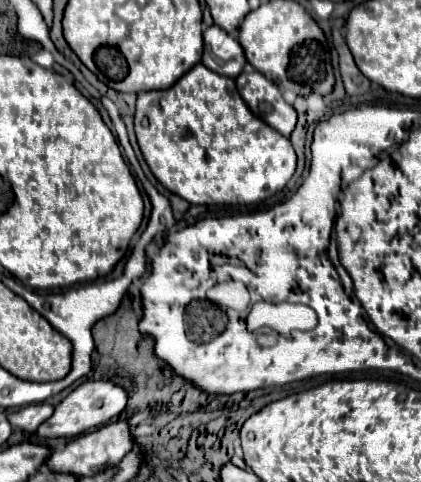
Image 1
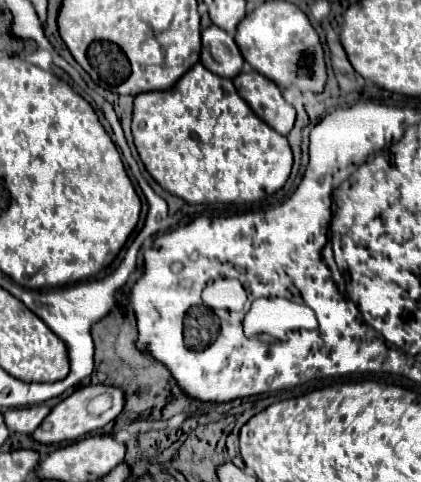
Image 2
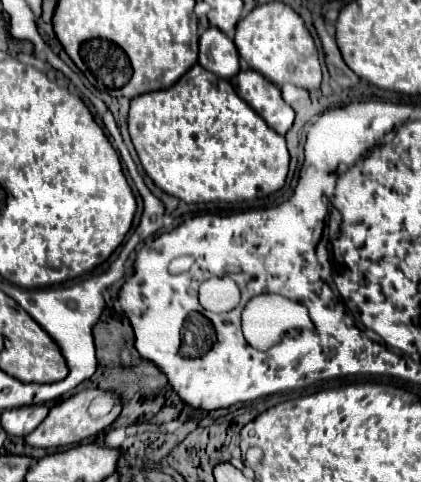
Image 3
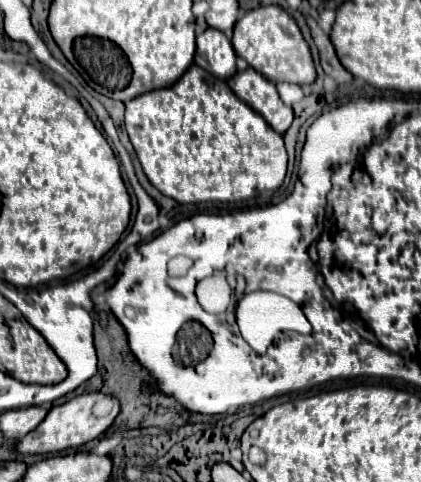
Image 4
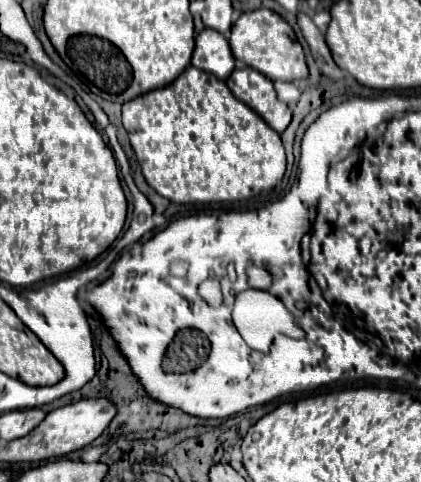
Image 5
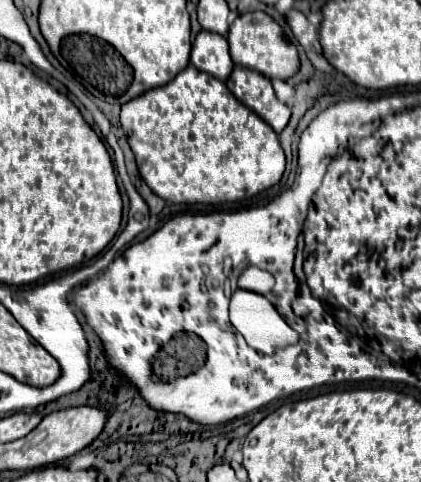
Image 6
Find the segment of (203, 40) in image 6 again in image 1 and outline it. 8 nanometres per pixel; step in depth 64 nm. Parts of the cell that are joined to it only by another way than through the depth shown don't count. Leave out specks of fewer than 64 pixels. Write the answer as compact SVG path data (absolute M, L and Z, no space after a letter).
M210 26L204 32L202 64L216 74L236 78L242 72L246 58L238 40L228 36L220 26Z

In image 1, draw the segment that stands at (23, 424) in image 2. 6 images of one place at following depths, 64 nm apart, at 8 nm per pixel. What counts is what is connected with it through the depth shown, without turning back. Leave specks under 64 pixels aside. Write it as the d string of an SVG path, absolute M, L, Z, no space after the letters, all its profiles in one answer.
M42 402L42 404L30 404L30 406L24 406L20 408L18 412L12 412L8 414L8 422L12 424L12 428L18 428L18 430L26 430L26 432L36 432L36 428L48 420L54 412L54 406Z

